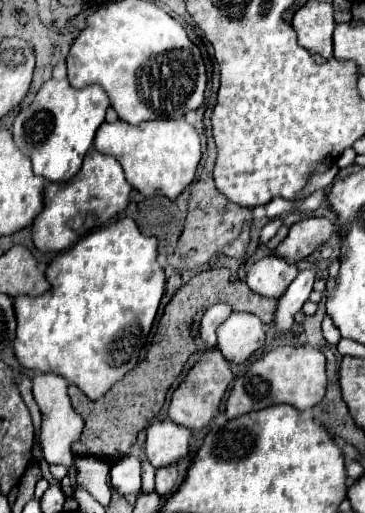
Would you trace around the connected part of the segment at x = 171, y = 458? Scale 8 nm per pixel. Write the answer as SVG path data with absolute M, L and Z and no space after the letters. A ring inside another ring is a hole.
M156 421L148 427L146 455L152 467L166 467L188 455L192 431L172 421Z

